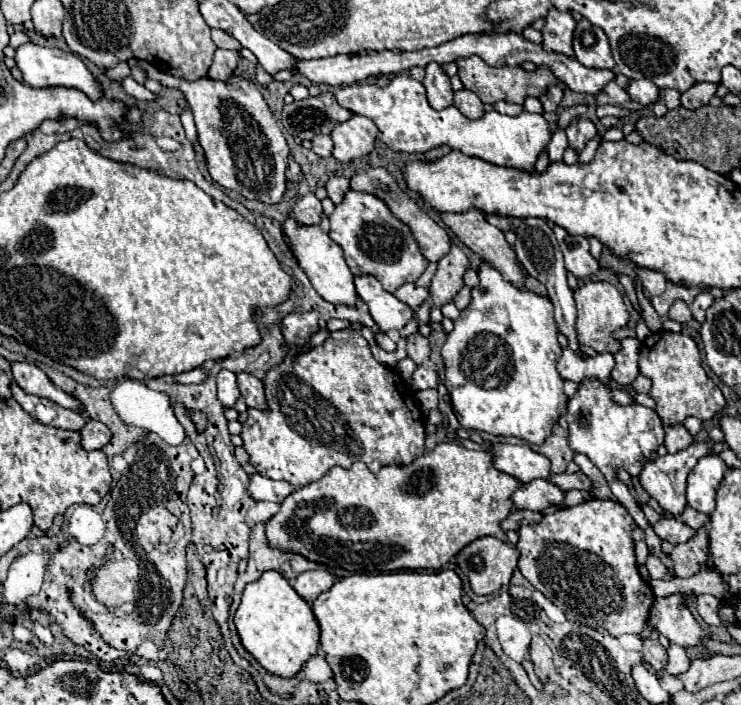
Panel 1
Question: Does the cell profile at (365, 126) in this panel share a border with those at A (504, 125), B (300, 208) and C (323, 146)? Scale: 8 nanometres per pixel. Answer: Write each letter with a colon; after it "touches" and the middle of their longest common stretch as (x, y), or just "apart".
A: touches (371, 120)
B: apart
C: touches (333, 144)

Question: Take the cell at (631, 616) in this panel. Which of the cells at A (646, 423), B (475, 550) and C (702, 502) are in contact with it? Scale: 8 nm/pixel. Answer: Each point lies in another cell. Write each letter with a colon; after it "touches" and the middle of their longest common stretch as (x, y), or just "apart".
A: touches (627, 510)
B: touches (518, 554)
C: apart

